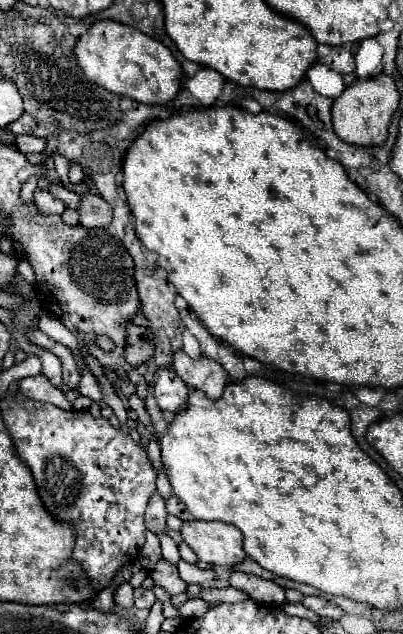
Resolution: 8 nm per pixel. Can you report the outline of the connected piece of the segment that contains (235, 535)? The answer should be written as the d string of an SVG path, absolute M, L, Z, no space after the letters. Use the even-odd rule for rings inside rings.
M188 520L182 524L182 540L196 552L196 556L202 562L208 562L212 566L234 566L246 558L242 550L242 532L226 522L202 522L202 520Z

